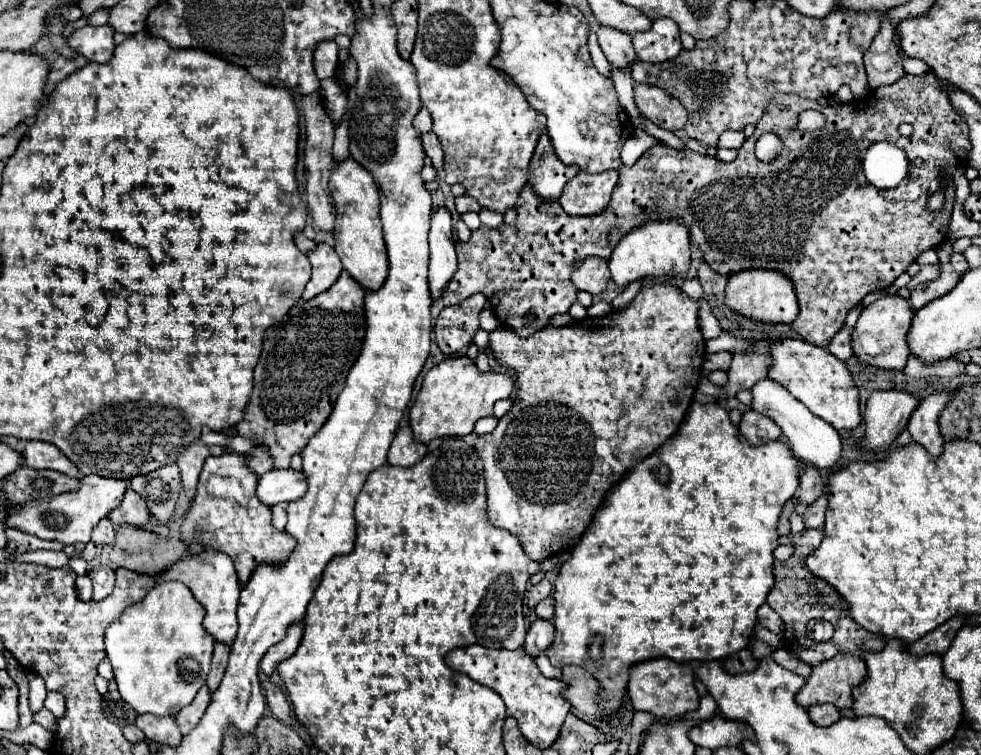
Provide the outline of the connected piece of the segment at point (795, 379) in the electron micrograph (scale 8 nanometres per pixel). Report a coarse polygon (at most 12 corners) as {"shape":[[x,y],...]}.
{"shape":[[797,338],[773,344],[769,378],[835,430],[859,426],[847,364]]}

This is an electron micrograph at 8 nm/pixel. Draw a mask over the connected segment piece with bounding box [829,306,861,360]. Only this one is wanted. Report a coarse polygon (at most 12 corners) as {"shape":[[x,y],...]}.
{"shape":[[861,306],[847,314],[843,330],[829,342],[829,350],[849,360],[851,332]]}

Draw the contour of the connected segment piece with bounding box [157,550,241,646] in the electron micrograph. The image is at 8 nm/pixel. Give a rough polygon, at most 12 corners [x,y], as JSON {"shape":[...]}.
{"shape":[[215,550],[181,558],[157,582],[183,582],[207,610],[203,628],[233,644],[241,584]]}

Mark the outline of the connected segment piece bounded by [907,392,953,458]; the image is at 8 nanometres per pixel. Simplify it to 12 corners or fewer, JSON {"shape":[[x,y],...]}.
{"shape":[[953,392],[927,396],[907,430],[935,458],[943,452],[939,412]]}

